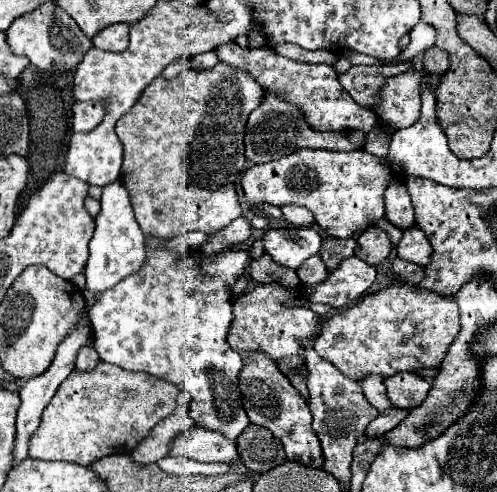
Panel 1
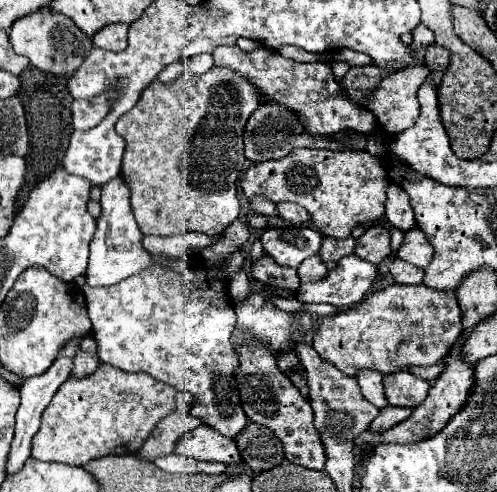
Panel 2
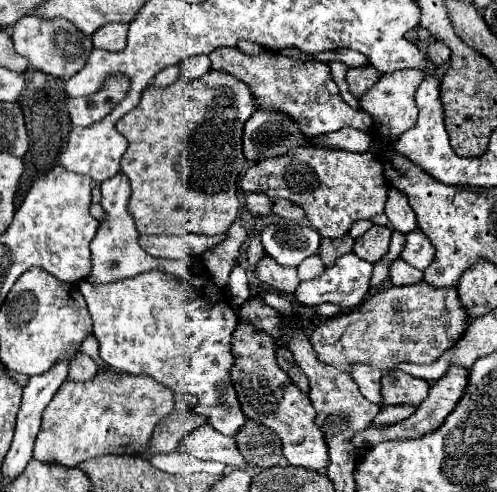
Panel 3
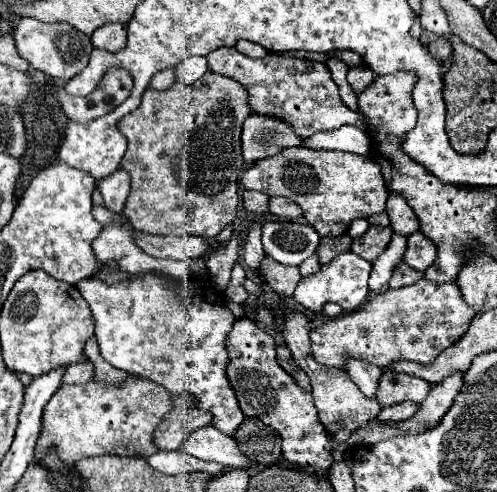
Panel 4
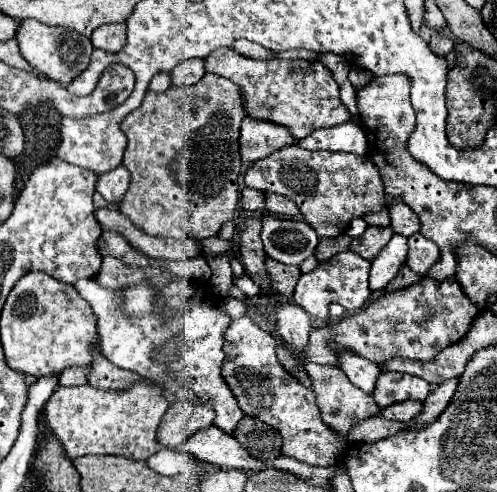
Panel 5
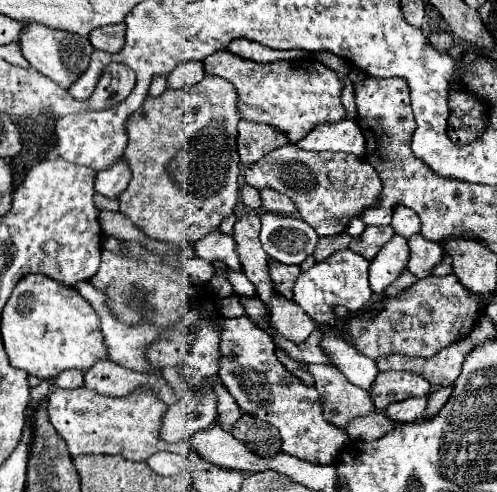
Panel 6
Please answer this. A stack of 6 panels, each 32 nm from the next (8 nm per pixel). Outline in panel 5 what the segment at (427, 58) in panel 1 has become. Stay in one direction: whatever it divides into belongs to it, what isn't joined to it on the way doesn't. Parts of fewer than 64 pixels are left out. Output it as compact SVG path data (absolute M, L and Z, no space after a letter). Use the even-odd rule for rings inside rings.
M438 34L438 36L432 36L432 38L430 38L430 48L432 48L436 54L440 54L440 56L448 56L448 54L452 52L452 48L454 48L454 40L452 40L450 36Z

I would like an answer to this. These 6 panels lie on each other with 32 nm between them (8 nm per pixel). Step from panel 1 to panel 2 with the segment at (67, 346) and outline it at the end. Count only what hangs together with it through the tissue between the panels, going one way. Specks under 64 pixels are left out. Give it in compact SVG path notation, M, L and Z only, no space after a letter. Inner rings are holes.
M72 340L72 344L68 344L68 348L64 348L64 352L58 356L58 360L52 364L52 368L40 376L32 376L24 382L24 386L20 388L22 394L22 404L18 408L16 414L16 434L12 440L12 448L8 454L8 462L6 462L6 474L14 474L18 470L22 470L24 462L30 458L30 450L32 450L32 438L40 428L40 416L44 412L44 408L50 404L52 396L56 394L56 390L60 388L60 384L70 376L72 370L72 356L76 354L76 350L80 348L80 340Z

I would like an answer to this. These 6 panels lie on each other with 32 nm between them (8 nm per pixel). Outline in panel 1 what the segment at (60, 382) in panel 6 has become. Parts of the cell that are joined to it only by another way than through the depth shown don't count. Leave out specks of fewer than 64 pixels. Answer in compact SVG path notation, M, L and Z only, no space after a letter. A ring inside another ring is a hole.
M80 348L74 370L76 370L76 372L88 372L88 370L92 370L98 362L100 362L100 358L98 358L98 354L96 354L94 348Z

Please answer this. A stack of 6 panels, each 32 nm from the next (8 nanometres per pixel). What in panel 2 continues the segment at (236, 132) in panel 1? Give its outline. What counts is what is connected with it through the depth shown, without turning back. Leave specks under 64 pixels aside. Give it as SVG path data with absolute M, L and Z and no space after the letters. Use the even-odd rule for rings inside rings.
M212 68L202 76L190 76L190 74L180 74L174 82L162 84L154 80L140 96L138 104L126 112L118 122L116 122L116 132L126 140L126 152L122 158L122 176L128 182L132 196L130 196L130 206L134 212L134 218L138 222L138 228L142 234L156 234L156 236L176 236L176 234L186 234L186 232L202 232L208 236L222 234L240 214L240 202L236 196L236 180L244 170L244 146L242 146L242 136L244 136L244 124L250 118L250 114L258 108L256 96L252 92L252 86L242 78L236 76L234 72L228 72L226 68Z

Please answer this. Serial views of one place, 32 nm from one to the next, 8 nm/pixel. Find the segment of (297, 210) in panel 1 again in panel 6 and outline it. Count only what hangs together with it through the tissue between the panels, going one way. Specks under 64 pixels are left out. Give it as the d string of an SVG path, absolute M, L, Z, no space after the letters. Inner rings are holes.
M262 188L260 190L260 200L262 200L262 208L264 210L270 210L270 212L276 212L276 214L294 214L296 208L292 204L292 200L288 200L288 196L276 192L276 190L270 190L270 188Z

